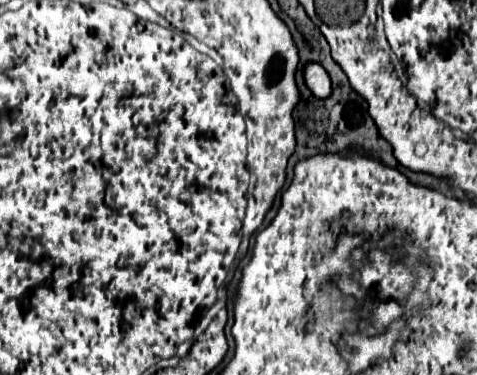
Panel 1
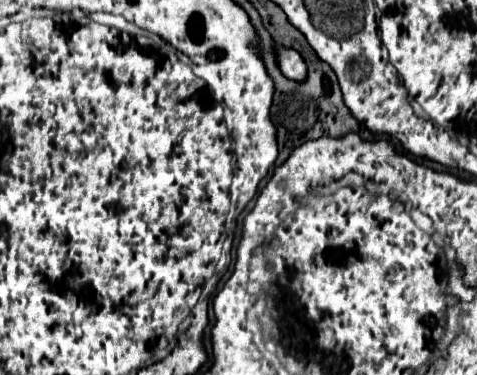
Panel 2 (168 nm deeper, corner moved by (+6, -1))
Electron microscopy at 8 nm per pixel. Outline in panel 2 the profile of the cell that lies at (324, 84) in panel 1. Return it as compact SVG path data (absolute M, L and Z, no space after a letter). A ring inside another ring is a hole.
M275 46L275 60L285 78L299 82L307 76L307 66L301 60L301 54L297 50L285 48L285 46Z

